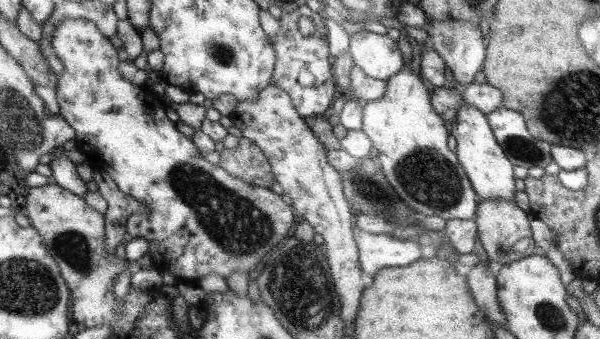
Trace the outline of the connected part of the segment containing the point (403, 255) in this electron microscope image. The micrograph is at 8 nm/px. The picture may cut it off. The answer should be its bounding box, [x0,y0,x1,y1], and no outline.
[354,228,422,278]

